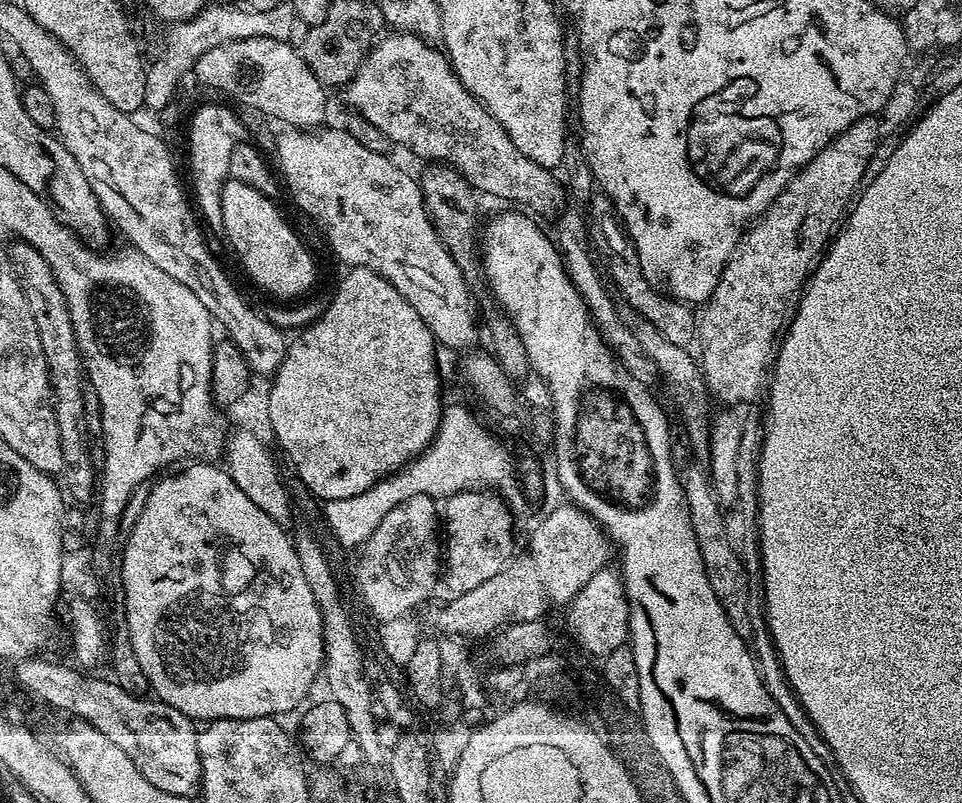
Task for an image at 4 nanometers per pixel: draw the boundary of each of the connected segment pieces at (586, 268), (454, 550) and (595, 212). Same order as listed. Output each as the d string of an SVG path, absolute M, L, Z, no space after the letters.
M580 216L573 222L564 220L558 228L558 234L556 233L556 245L564 259L567 276L570 278L571 284L578 290L580 297L586 302L588 312L592 316L594 325L599 329L604 343L612 349L615 357L624 365L624 368L634 378L645 382L652 382L652 379L655 381L658 376L655 363L643 352L643 348L638 344L638 339L634 338L634 334L625 327L619 307L616 308L609 292L602 284L600 274L588 248L586 222L588 223L586 216L585 218Z
M465 490L454 493L445 499L442 504L442 532L448 535L446 551L442 556L442 580L448 583L449 593L457 594L485 583L488 578L494 577L504 565L512 560L512 521L514 516L509 507L492 490Z
M607 198L598 200L591 205L593 208L590 216L592 220L596 219L596 228L604 239L604 248L608 251L608 272L612 275L617 290L624 295L623 303L650 322L667 341L674 342L675 346L688 348L691 340L693 343L698 336L698 316L697 313L696 316L692 313L695 312L693 305L677 302L663 292L656 291L654 286L650 286L650 282L646 282L646 274L642 274L642 262L638 262L638 250L624 231L624 225L617 216L612 201Z

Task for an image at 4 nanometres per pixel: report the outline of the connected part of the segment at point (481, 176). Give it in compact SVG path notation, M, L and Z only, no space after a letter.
M402 31L390 35L392 36L386 37L385 40L377 39L373 43L355 78L348 81L343 89L349 106L370 127L377 128L386 139L393 140L394 143L409 148L414 155L428 160L424 162L446 164L449 168L461 172L477 193L485 192L496 200L509 200L512 203L509 205L523 206L537 217L554 215L564 204L565 185L560 185L549 169L526 158L526 154L522 154L522 150L514 146L510 134L506 134L504 127L489 114L481 100L474 98L474 94L470 94L466 86L462 86L447 55L420 36Z

